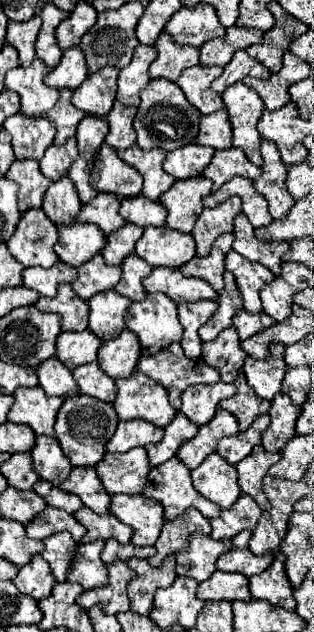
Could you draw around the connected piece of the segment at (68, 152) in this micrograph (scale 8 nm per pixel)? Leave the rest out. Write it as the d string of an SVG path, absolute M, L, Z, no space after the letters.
M75 138L67 140L67 144L61 144L61 146L51 144L51 148L47 148L43 158L39 160L41 172L55 182L55 180L67 176L67 170L75 162L75 156L77 156L77 140Z

